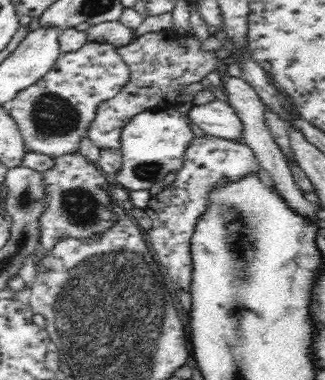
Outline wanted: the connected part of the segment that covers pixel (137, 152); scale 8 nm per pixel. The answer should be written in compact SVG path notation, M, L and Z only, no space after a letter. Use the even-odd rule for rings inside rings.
M174 108L141 111L122 129L119 150L120 167L113 173L111 182L130 190L150 189L156 181L182 165L182 152L194 134L187 120Z

